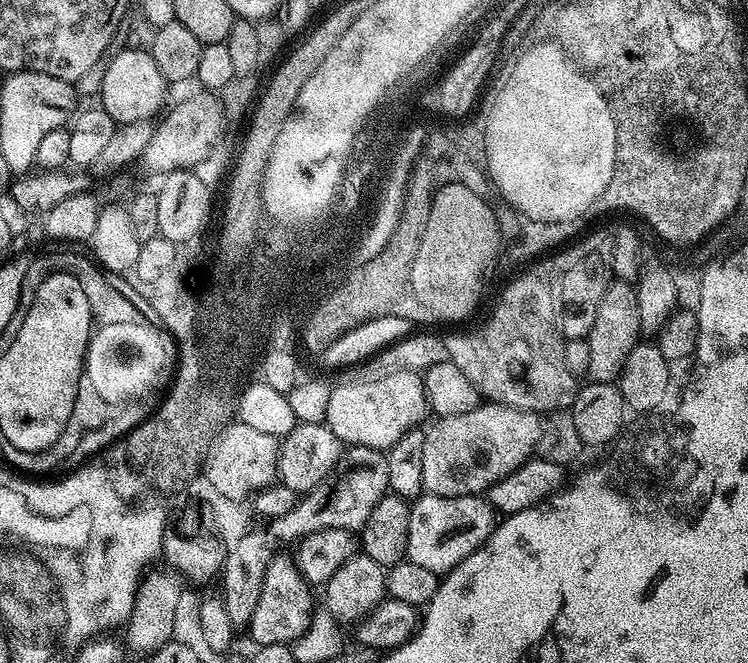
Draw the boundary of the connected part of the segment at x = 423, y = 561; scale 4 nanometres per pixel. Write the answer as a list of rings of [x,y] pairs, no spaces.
[[[421,494],[410,504],[407,559],[415,565],[446,574],[488,541],[498,523],[497,513],[483,495],[429,496]]]

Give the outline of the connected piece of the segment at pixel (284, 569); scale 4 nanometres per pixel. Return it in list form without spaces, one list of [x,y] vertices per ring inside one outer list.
[[[273,555],[264,574],[262,594],[258,594],[258,606],[254,606],[252,620],[246,626],[247,631],[252,631],[255,643],[291,645],[293,640],[298,639],[312,621],[314,605],[311,591],[313,589],[300,573],[291,555]]]

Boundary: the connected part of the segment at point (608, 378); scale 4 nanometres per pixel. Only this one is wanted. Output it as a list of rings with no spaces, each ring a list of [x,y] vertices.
[[[613,279],[606,294],[602,294],[602,302],[598,302],[598,314],[594,314],[594,326],[590,326],[586,339],[590,346],[587,379],[598,384],[619,381],[622,366],[626,366],[626,358],[630,358],[630,350],[642,340],[635,287],[625,280]]]

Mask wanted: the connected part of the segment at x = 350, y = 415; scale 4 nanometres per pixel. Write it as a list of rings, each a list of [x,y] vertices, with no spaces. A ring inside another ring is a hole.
[[[418,371],[414,376],[392,376],[384,384],[364,384],[364,388],[341,388],[337,383],[330,394],[330,406],[326,406],[326,423],[345,446],[387,450],[402,434],[421,427],[429,412],[424,377]]]

